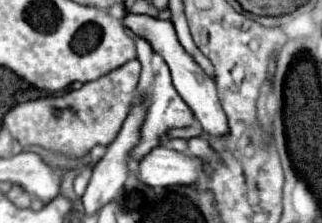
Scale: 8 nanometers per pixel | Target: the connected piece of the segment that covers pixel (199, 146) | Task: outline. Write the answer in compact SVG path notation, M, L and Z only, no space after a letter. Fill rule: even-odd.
M202 137L190 139L188 141L188 151L194 157L206 157L206 159L212 159L214 163L222 163L222 159L218 157L218 153L214 153L214 149L210 147L210 143L206 139L202 139Z

